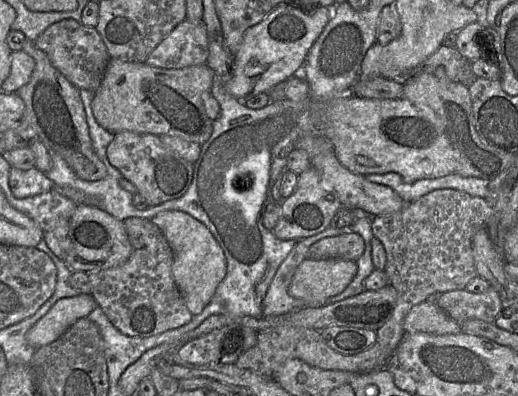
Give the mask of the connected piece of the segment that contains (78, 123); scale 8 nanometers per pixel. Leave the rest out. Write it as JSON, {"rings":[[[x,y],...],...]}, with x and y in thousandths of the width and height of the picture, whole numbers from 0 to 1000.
{"rings":[[[50,96],[44,129],[66,149],[68,169],[56,207],[31,232],[48,265],[41,306],[58,316],[93,379],[108,381],[153,449],[166,457],[203,449],[205,419],[180,376],[153,225],[98,162],[66,104]]]}

